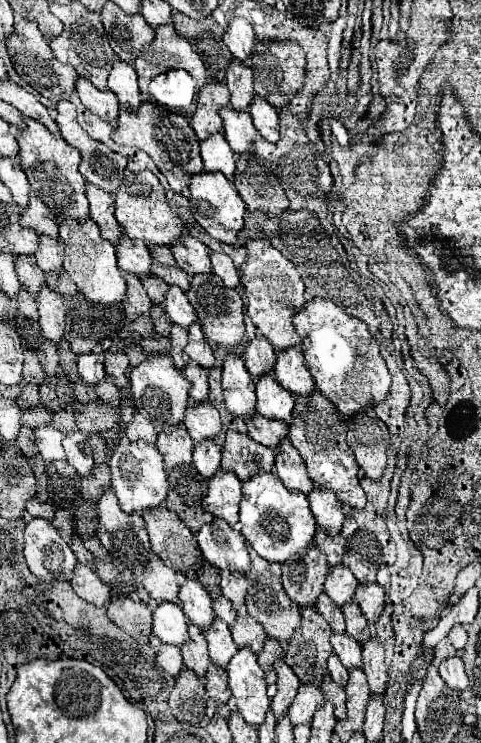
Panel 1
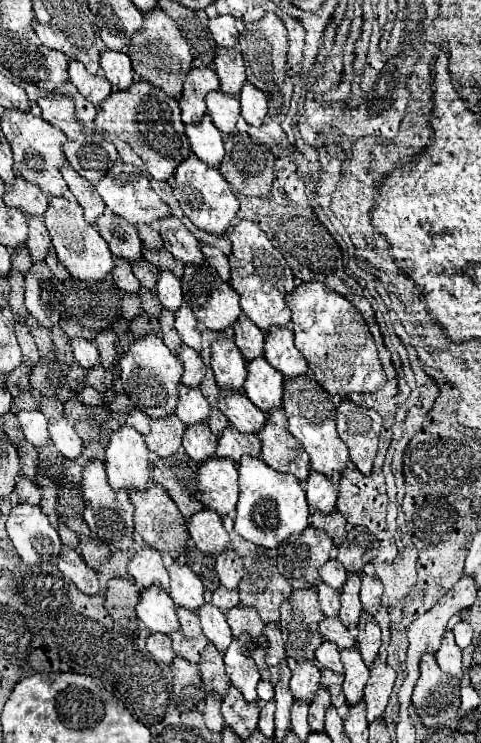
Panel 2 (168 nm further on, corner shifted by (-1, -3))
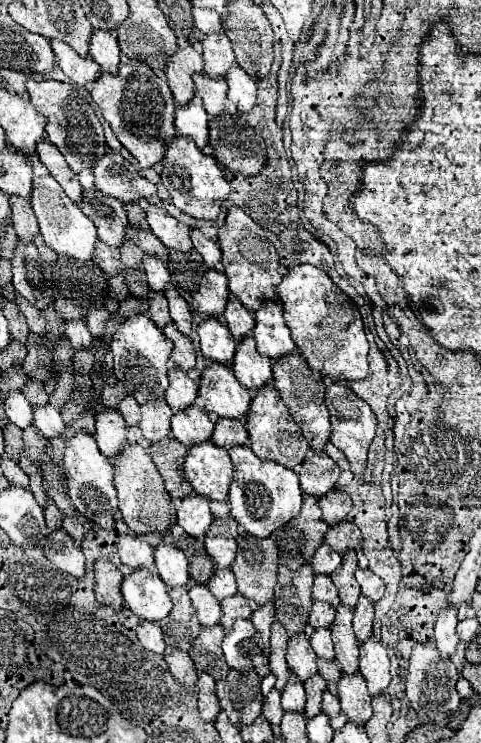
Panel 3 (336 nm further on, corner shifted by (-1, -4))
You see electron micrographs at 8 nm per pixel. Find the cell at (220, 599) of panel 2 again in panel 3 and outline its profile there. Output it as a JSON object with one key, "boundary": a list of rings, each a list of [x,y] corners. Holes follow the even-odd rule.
{"boundary":[[[215,568],[213,576],[211,576],[211,582],[207,586],[217,596],[217,600],[223,600],[223,598],[233,596],[237,592],[235,574],[233,574],[231,568]]]}

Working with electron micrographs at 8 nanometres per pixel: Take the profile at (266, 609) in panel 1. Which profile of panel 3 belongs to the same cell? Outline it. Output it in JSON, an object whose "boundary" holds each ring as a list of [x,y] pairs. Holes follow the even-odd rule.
{"boundary":[[[251,534],[237,536],[237,556],[231,564],[237,576],[237,588],[243,596],[257,604],[273,598],[277,584],[277,546],[271,536],[255,538]]]}

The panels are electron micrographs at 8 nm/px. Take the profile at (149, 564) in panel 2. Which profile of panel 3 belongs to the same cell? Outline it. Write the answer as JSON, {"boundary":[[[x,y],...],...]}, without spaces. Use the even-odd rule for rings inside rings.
{"boundary":[[[123,534],[117,540],[117,552],[121,556],[121,562],[131,566],[131,568],[141,568],[153,566],[153,548],[139,536],[129,536]]]}

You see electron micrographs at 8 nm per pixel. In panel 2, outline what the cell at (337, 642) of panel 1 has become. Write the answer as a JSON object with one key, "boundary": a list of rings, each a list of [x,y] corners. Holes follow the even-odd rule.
{"boundary":[[[339,617],[335,619],[321,619],[321,627],[319,627],[321,635],[325,641],[331,641],[337,645],[339,651],[345,651],[345,649],[351,649],[357,645],[355,637],[349,633],[349,629],[339,621]]]}

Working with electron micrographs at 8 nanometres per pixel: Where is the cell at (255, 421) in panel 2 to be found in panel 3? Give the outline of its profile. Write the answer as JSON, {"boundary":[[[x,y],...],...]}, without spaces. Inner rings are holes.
{"boundary":[[[217,362],[201,372],[197,394],[203,398],[205,410],[221,418],[245,418],[251,402],[251,392],[235,380],[231,368]]]}

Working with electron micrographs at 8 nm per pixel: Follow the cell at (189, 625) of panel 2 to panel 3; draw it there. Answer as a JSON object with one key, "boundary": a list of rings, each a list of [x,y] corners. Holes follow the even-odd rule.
{"boundary":[[[185,586],[169,588],[169,596],[173,600],[173,612],[169,612],[169,616],[165,616],[159,626],[163,630],[165,644],[187,652],[191,648],[191,640],[199,634],[201,624],[197,620],[195,608],[191,606]]]}

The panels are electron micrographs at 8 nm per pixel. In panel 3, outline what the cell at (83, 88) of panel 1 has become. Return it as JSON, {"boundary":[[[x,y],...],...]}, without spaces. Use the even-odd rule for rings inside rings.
{"boundary":[[[51,40],[51,48],[55,52],[55,58],[57,58],[59,68],[75,84],[87,86],[87,84],[91,84],[91,82],[95,82],[99,78],[101,68],[99,68],[99,64],[95,64],[95,60],[79,56],[69,44],[65,44],[61,40]]]}

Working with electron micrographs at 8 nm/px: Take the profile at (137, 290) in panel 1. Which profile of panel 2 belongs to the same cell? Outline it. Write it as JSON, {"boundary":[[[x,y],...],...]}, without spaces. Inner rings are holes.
{"boundary":[[[115,259],[115,269],[113,269],[113,281],[117,283],[117,287],[125,293],[131,293],[131,295],[137,295],[141,285],[137,281],[137,277],[133,275],[131,271],[131,265],[129,263],[123,263],[121,259]]]}

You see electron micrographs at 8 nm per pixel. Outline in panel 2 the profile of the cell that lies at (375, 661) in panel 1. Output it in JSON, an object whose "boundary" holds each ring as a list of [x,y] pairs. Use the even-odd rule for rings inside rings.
{"boundary":[[[369,613],[361,615],[359,621],[359,635],[357,635],[357,649],[365,661],[365,665],[371,669],[373,661],[377,659],[379,647],[381,647],[381,629],[375,623],[375,619]]]}

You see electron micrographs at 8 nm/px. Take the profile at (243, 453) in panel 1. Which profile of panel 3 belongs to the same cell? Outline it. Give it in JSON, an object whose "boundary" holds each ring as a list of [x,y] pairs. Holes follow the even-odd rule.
{"boundary":[[[219,418],[211,436],[211,442],[217,446],[241,446],[247,444],[247,432],[245,432],[245,424],[241,420],[233,420],[233,418]]]}

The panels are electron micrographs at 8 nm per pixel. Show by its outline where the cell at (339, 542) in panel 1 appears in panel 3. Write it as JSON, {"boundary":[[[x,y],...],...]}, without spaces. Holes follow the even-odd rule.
{"boundary":[[[331,490],[327,496],[319,498],[319,508],[323,510],[323,520],[327,524],[339,524],[339,520],[345,520],[351,510],[351,498],[343,490]]]}

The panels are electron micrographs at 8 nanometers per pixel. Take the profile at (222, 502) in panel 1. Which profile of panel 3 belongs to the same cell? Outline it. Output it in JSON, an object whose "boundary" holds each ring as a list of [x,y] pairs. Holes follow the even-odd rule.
{"boundary":[[[213,442],[195,444],[185,458],[185,478],[193,490],[209,500],[227,500],[227,488],[231,484],[233,464],[227,448]]]}

